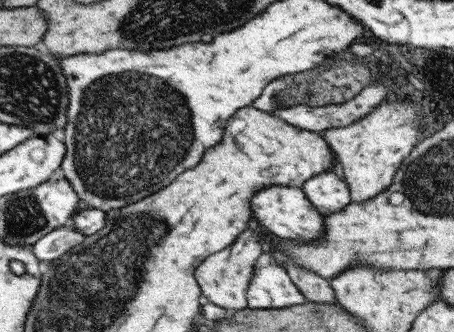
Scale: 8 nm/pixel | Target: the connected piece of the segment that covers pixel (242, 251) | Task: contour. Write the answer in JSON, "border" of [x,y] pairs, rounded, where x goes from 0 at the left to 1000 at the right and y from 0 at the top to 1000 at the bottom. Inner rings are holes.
{"border":[[[542,690],[511,735],[489,756],[460,768],[427,816],[427,834],[445,877],[447,907],[458,907],[498,934],[531,934],[544,925],[544,870],[555,840],[559,795],[584,756],[575,702]]]}

